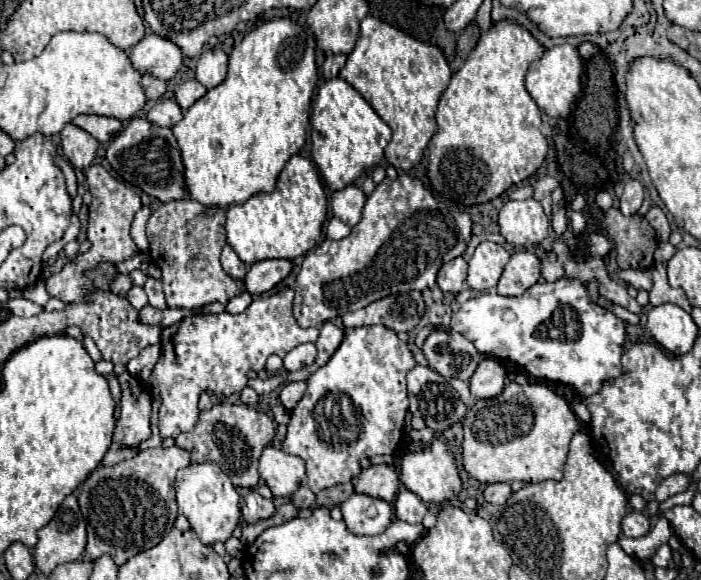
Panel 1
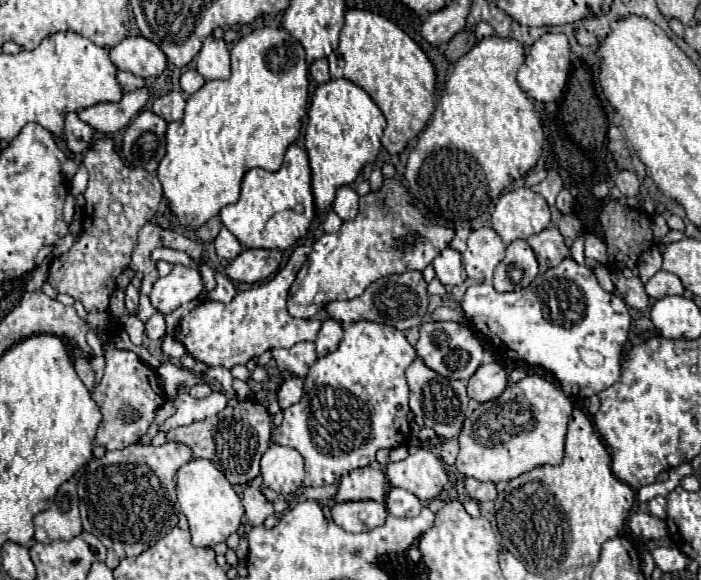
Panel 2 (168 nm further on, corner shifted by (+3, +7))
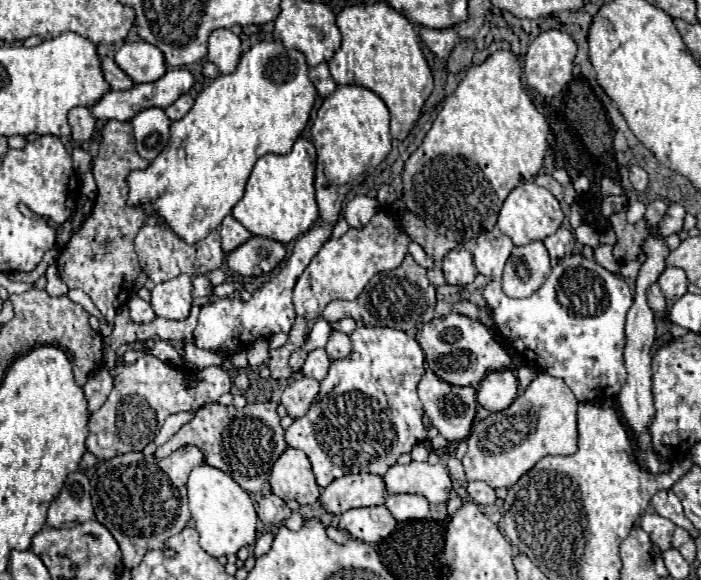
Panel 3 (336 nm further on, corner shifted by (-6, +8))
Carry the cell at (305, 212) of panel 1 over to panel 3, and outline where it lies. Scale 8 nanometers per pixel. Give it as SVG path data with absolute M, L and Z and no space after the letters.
M298 138L288 154L274 156L266 154L256 164L248 178L244 198L232 208L232 216L226 216L220 228L224 252L232 252L250 236L262 236L288 244L298 240L310 226L318 220L318 206L314 196L314 168L316 168L316 148L312 142Z

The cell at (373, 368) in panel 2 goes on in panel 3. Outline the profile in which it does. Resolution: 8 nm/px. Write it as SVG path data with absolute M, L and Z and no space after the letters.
M358 326L352 332L352 352L348 358L334 360L326 378L320 382L320 394L310 404L306 416L296 418L286 430L286 444L300 448L312 462L312 470L320 488L350 472L384 474L400 454L410 452L414 444L426 438L422 424L422 404L416 394L416 384L424 374L424 352L414 336L402 330Z

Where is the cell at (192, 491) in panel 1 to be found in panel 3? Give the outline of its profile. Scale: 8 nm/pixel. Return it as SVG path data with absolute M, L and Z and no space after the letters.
M202 464L190 472L188 478L188 502L192 520L200 534L200 546L214 558L236 554L242 546L250 546L256 540L256 510L250 496L222 470Z

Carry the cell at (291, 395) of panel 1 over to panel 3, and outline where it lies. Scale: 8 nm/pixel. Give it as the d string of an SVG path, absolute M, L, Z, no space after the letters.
M300 376L292 384L288 384L286 390L282 392L282 404L286 406L286 410L292 418L300 418L306 414L310 402L316 398L316 394L318 394L318 382L314 378Z

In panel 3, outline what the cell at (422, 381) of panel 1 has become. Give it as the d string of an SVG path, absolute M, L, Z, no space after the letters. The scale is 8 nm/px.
M426 370L422 380L418 382L418 396L422 400L424 412L430 418L430 422L438 428L438 432L450 440L450 442L460 442L470 434L472 420L476 414L476 390L472 386L454 386L440 376L436 376L432 370Z

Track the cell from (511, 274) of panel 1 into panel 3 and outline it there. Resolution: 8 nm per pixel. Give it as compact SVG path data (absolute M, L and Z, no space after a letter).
M540 240L516 246L504 268L502 290L512 298L526 298L544 284L550 270L548 250Z

